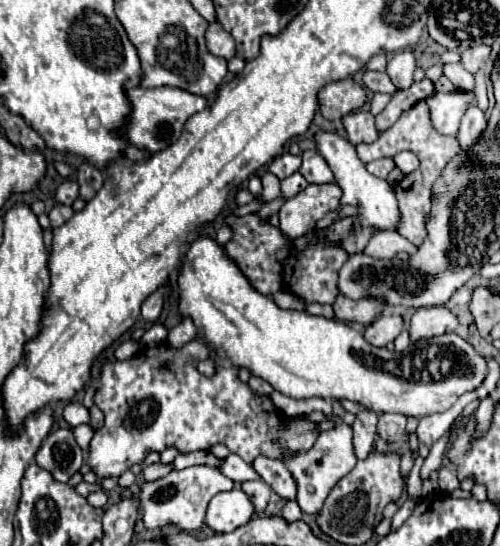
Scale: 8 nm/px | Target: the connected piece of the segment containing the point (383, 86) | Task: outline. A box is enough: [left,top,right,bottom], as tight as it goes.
[363,71,395,93]

